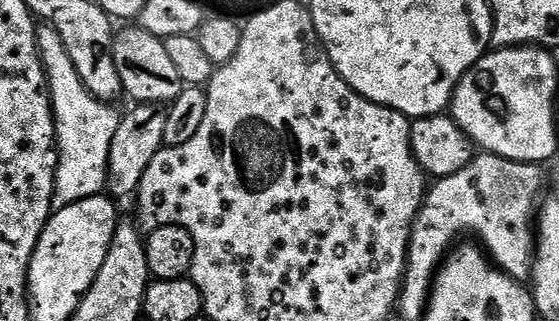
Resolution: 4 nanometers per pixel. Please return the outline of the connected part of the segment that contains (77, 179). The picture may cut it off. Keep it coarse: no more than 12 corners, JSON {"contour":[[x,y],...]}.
{"contour":[[40,26],[59,164],[56,212],[106,188],[121,115]]}

